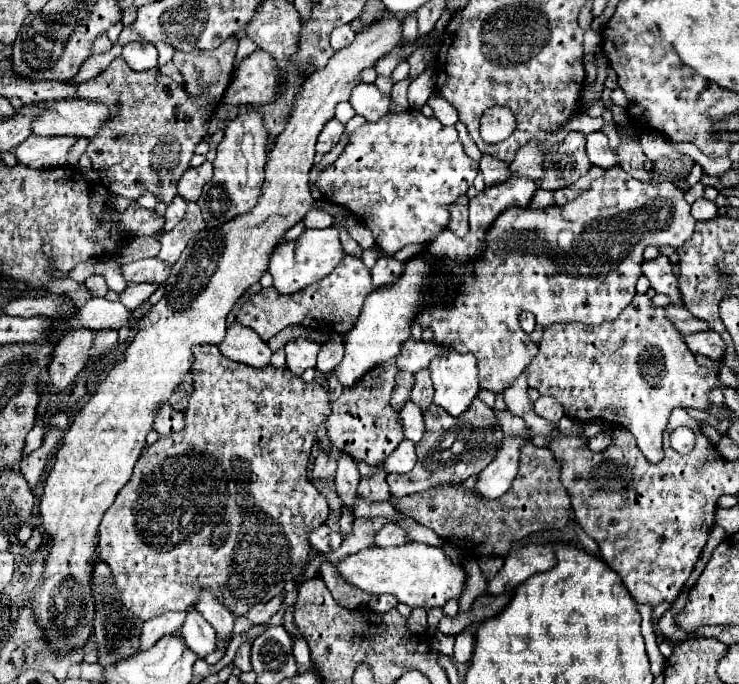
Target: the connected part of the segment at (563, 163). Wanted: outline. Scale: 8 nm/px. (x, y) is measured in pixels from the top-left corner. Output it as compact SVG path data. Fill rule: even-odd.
M571 132L555 152L545 156L545 176L539 180L539 188L551 192L565 188L587 174L589 168L591 162L585 152L585 134Z

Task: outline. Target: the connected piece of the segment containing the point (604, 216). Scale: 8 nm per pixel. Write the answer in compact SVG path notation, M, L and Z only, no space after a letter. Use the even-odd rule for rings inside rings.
M613 166L611 170L605 170L605 174L597 180L593 180L591 188L585 190L579 198L571 200L569 204L561 206L561 214L563 218L557 218L557 206L547 206L547 208L541 208L541 210L531 210L531 208L507 208L503 210L495 222L491 224L491 228L485 232L485 240L483 240L483 246L481 246L481 254L473 260L473 276L465 282L461 282L457 288L455 288L455 294L449 294L447 298L449 300L443 300L439 304L425 304L421 306L419 314L415 316L415 322L425 330L427 326L431 328L433 332L433 338L437 344L443 344L443 346L451 346L455 348L457 352L473 352L473 356L477 358L477 370L479 370L479 386L481 388L487 388L489 392L497 394L497 392L503 392L507 386L511 386L511 382L525 372L527 364L533 360L538 353L538 346L530 340L530 335L525 333L519 328L519 312L521 310L529 310L535 314L537 318L537 324L541 326L551 326L551 324L569 324L569 322L583 322L583 324L603 324L603 322L611 322L619 316L619 312L633 300L635 296L635 284L641 276L641 264L643 264L643 250L647 246L675 246L679 248L685 240L691 238L693 230L695 230L695 218L691 216L691 204L685 202L683 198L683 192L679 188L675 188L671 182L639 182L635 178L631 178L627 172L623 172L623 168L617 168Z

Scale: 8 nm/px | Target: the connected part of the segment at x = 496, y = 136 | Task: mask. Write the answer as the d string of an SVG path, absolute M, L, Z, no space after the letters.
M493 106L486 110L480 119L480 135L489 144L507 140L515 132L515 128L517 120L509 108Z

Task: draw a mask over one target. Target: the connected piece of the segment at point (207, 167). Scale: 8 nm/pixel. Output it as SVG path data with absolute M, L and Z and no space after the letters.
M203 162L197 168L189 168L177 184L179 196L187 202L197 200L201 196L201 188L211 180L211 176L213 176L213 164L211 162Z

